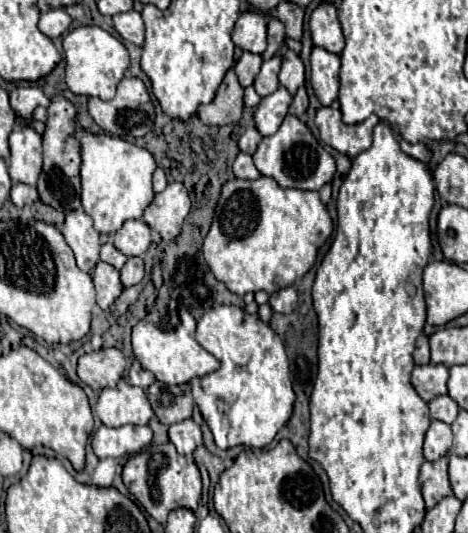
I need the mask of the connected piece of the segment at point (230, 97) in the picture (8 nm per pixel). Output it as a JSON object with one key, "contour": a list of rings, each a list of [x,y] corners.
{"contour":[[[231,68],[219,90],[215,100],[209,106],[199,106],[199,118],[203,124],[209,126],[227,126],[227,124],[237,124],[241,120],[243,112],[243,86],[237,80],[235,70]]]}

